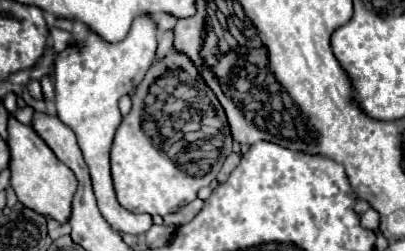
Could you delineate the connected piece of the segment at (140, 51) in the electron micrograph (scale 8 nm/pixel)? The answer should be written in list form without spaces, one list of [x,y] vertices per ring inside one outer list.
[[[141,16],[133,22],[123,42],[109,44],[101,40],[97,34],[91,34],[89,40],[79,42],[77,48],[69,48],[61,52],[55,60],[53,80],[55,80],[57,116],[77,136],[85,164],[89,166],[93,192],[103,218],[111,224],[113,230],[127,232],[127,234],[145,234],[151,228],[151,216],[133,214],[119,204],[113,188],[111,168],[109,168],[109,150],[111,150],[113,136],[121,124],[119,98],[135,92],[135,88],[141,84],[147,70],[155,62],[155,48],[157,48],[155,38],[157,38],[157,28],[153,20],[147,16]]]

